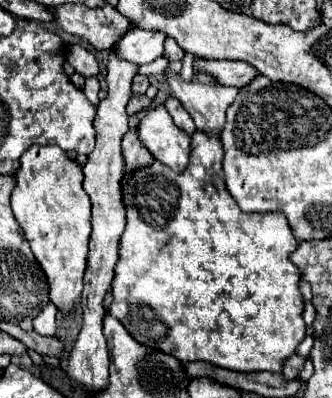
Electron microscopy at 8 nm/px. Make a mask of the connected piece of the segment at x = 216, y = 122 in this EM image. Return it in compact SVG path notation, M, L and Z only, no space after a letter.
M170 69L164 71L164 79L170 85L172 97L176 97L184 109L192 115L198 131L218 135L224 119L226 109L238 95L238 87L224 87L224 85L206 85L206 83L184 83L180 73Z

